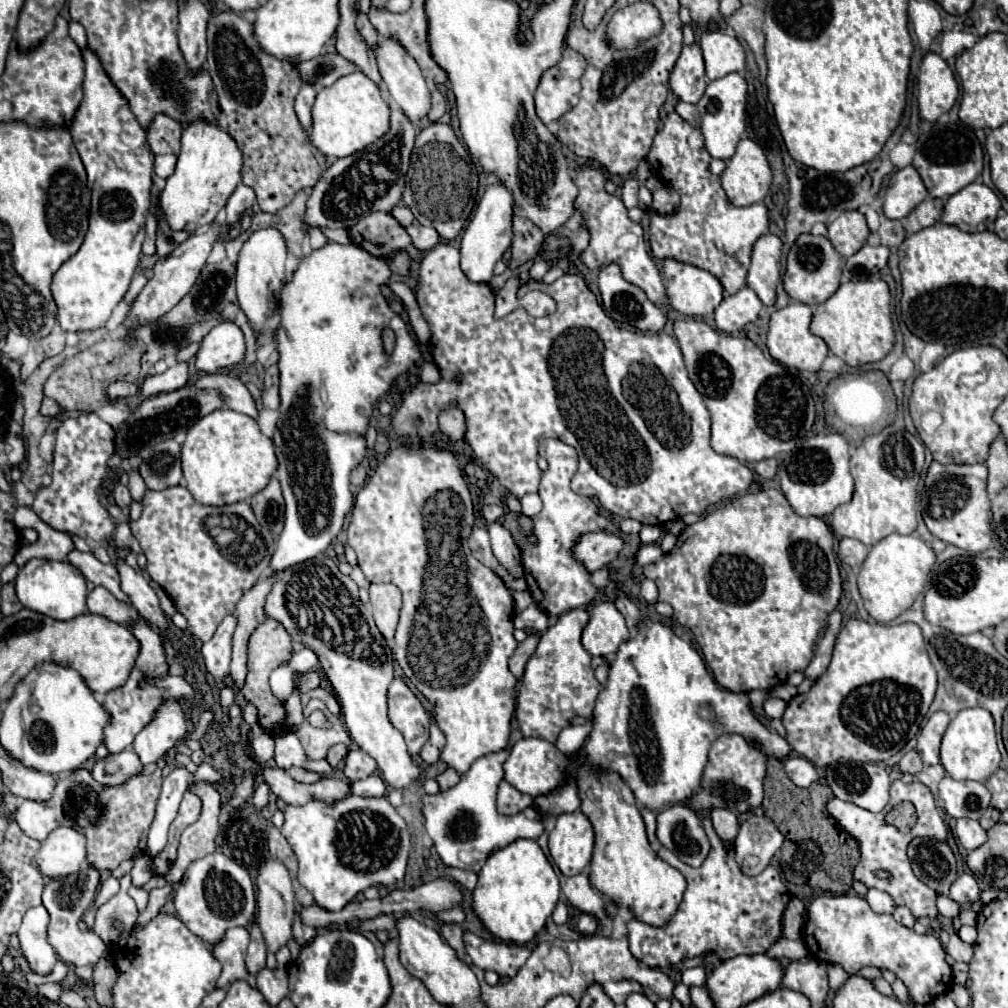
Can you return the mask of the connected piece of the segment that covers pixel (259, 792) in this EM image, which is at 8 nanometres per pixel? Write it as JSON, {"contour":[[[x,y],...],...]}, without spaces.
{"contour":[[[259,783],[259,787],[253,793],[253,807],[257,811],[263,811],[267,807],[267,797],[269,797],[269,785]]]}

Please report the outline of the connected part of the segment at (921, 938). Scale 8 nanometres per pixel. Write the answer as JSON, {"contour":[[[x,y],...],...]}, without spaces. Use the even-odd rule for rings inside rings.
{"contour":[[[823,895],[811,901],[803,941],[811,957],[825,963],[839,963],[847,973],[857,973],[865,965],[893,971],[909,991],[911,1005],[929,1005],[935,997],[949,991],[951,967],[945,961],[945,949],[933,933],[917,935],[899,925],[893,915],[877,915],[869,903],[857,895]]]}

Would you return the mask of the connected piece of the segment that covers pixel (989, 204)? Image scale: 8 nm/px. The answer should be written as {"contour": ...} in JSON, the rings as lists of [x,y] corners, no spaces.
{"contour":[[[969,183],[945,203],[941,221],[957,225],[961,231],[989,231],[1001,209],[1001,201],[993,189],[983,183]]]}

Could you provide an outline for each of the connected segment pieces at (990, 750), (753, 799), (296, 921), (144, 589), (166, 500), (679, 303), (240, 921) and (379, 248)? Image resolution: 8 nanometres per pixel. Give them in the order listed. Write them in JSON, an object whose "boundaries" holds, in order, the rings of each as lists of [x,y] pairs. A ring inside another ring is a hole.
{"boundaries":[[[[971,707],[971,709],[959,711],[943,735],[939,757],[941,757],[941,765],[953,779],[957,779],[957,781],[973,779],[973,781],[981,781],[981,783],[987,781],[997,771],[999,761],[1001,761],[997,741],[995,741],[995,727],[993,727],[991,713],[981,707]]],[[[721,735],[709,751],[709,763],[705,767],[703,785],[691,799],[689,807],[695,811],[707,811],[709,807],[725,807],[733,813],[747,813],[759,807],[763,801],[763,779],[767,771],[767,755],[755,745],[747,743],[741,735]]],[[[295,911],[295,915],[293,915],[293,937],[295,937],[295,941],[297,941],[299,945],[307,945],[309,941],[313,941],[315,935],[317,935],[317,931],[315,931],[313,927],[307,927],[307,925],[301,921],[299,913]]],[[[117,559],[117,561],[115,561],[115,569],[117,569],[119,579],[121,579],[121,591],[129,597],[131,605],[133,605],[149,623],[153,623],[155,627],[167,629],[165,613],[161,611],[159,601],[157,601],[157,595],[155,595],[155,591],[149,587],[147,579],[145,579],[141,573],[137,573],[133,567],[129,567],[123,559]]],[[[181,485],[163,489],[163,491],[147,489],[141,497],[141,503],[143,503],[143,513],[137,521],[131,523],[131,533],[139,541],[147,557],[145,571],[171,597],[177,611],[187,619],[189,631],[193,633],[193,637],[197,637],[199,641],[209,641],[217,625],[227,615],[233,613],[237,601],[243,595],[245,585],[247,589],[251,589],[267,573],[269,561],[275,553],[273,533],[269,533],[269,529],[257,523],[257,519],[253,517],[253,511],[245,501],[223,505],[223,507],[207,507],[207,505],[199,505],[191,497],[191,493]],[[213,537],[229,537],[229,543],[227,539],[223,543],[223,553],[213,541]]],[[[665,259],[663,279],[669,303],[681,315],[705,317],[707,313],[713,313],[723,299],[723,285],[719,279],[701,267]]],[[[219,851],[195,859],[187,867],[173,903],[179,919],[187,925],[187,929],[207,943],[219,941],[231,927],[247,927],[257,911],[255,887],[247,869]]],[[[371,213],[349,229],[349,233],[355,245],[375,257],[389,257],[395,251],[407,251],[411,257],[417,255],[417,249],[409,245],[409,235],[391,213]]]]}

